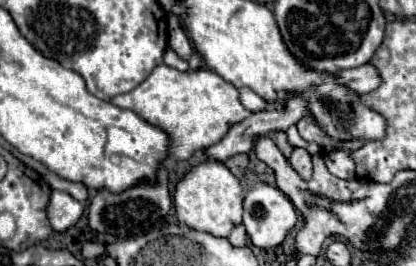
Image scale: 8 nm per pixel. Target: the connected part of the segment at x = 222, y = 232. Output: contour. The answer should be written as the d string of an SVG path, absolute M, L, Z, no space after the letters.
M202 163L194 167L184 179L178 181L174 193L174 209L178 223L184 223L196 231L210 233L214 237L228 237L230 231L242 223L242 203L242 185L238 177L232 175L222 163Z

